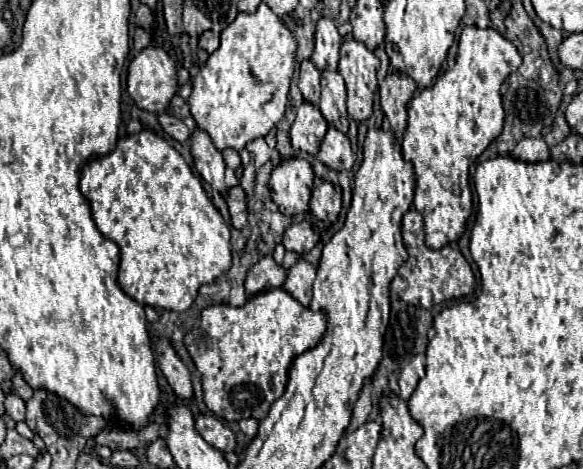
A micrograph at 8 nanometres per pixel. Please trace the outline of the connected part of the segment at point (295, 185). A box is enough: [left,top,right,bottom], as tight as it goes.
[270,158,314,216]

